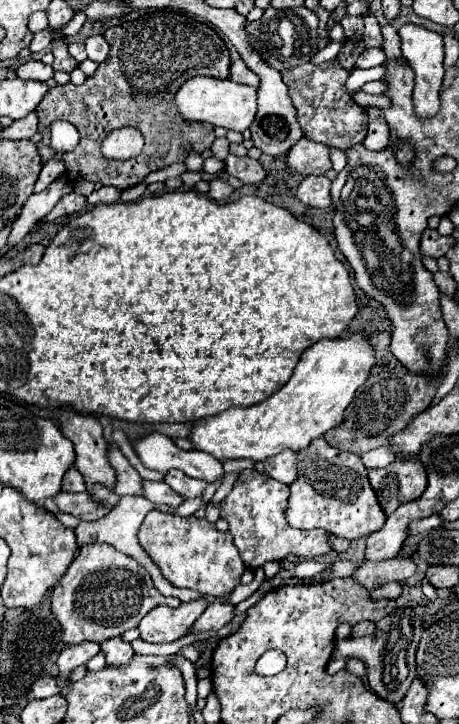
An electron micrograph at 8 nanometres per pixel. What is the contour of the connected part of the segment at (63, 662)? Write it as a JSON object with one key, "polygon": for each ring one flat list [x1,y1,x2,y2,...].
{"polygon":[[84,641,78,645,66,645,66,649,58,657,58,669,60,669,60,681,62,681,62,695,68,693,68,675,74,667,88,663,96,653,100,651,100,645,96,641]]}

